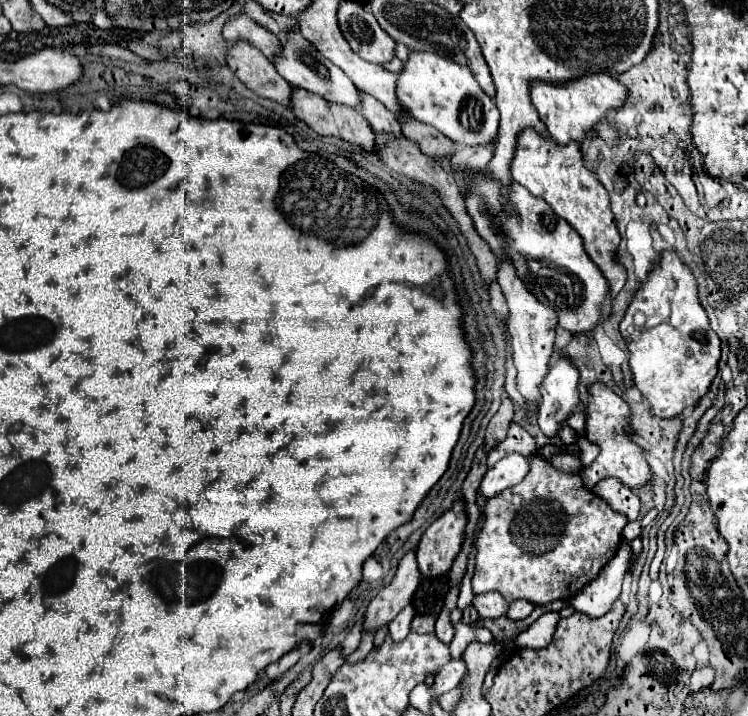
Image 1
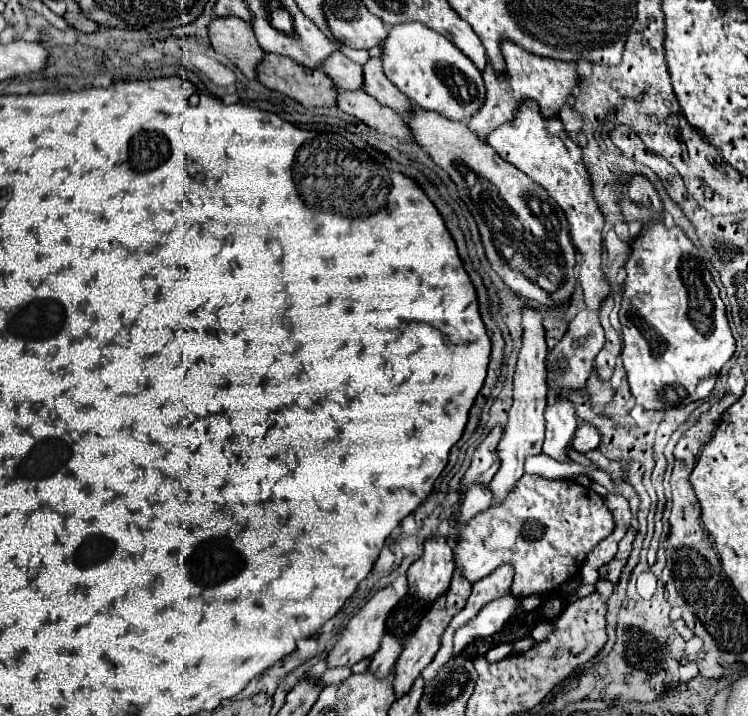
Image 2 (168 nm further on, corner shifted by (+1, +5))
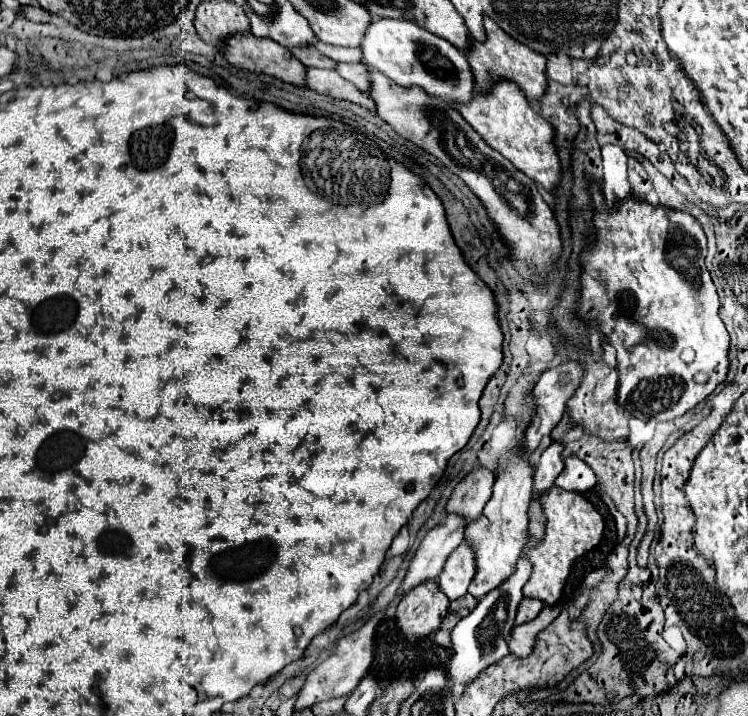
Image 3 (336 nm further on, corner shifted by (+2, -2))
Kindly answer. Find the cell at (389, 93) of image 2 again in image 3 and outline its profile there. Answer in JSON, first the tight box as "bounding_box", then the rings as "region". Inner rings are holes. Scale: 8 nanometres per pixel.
{"bounding_box":[337,64,371,92],"region":[[[337,64],[337,72],[347,82],[351,82],[353,86],[357,86],[361,92],[369,92],[371,80],[369,80],[369,74],[367,74],[365,68],[367,68],[365,64]]]}

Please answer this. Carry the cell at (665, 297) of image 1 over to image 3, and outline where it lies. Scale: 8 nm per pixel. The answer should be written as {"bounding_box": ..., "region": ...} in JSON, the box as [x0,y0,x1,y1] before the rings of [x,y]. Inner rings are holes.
{"bounding_box":[581,182,729,420],"region":[[[593,182],[591,188],[597,212],[593,222],[599,236],[581,256],[581,316],[589,320],[595,318],[599,332],[605,332],[617,348],[619,406],[639,420],[673,420],[705,400],[729,372],[729,332],[717,314],[719,296],[705,268],[705,232],[697,220],[685,212],[653,208],[635,198],[609,208],[599,186]]]}

